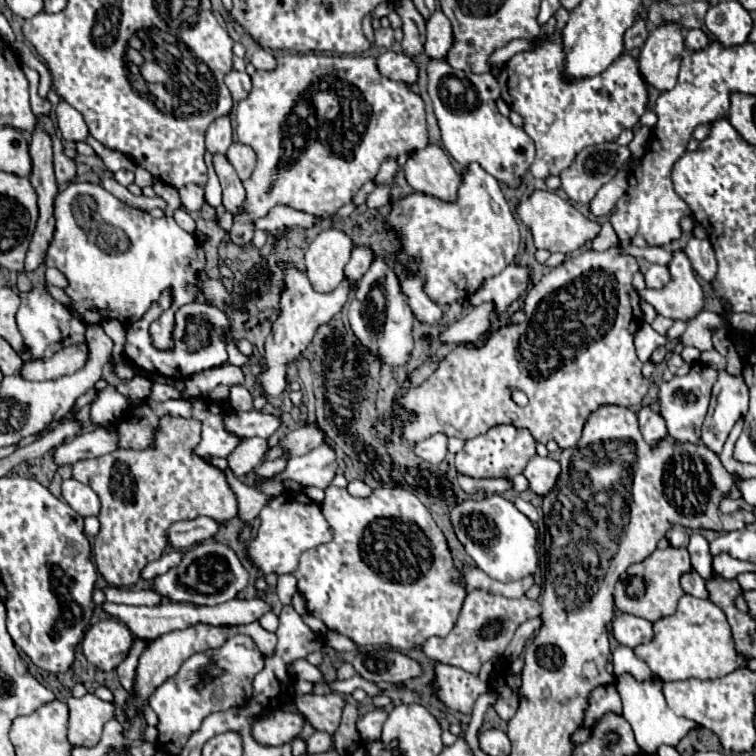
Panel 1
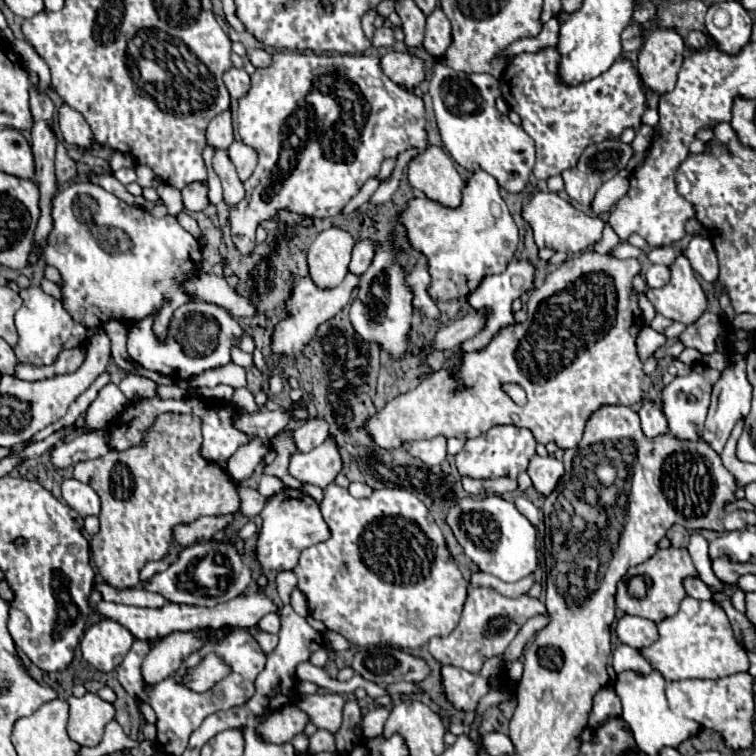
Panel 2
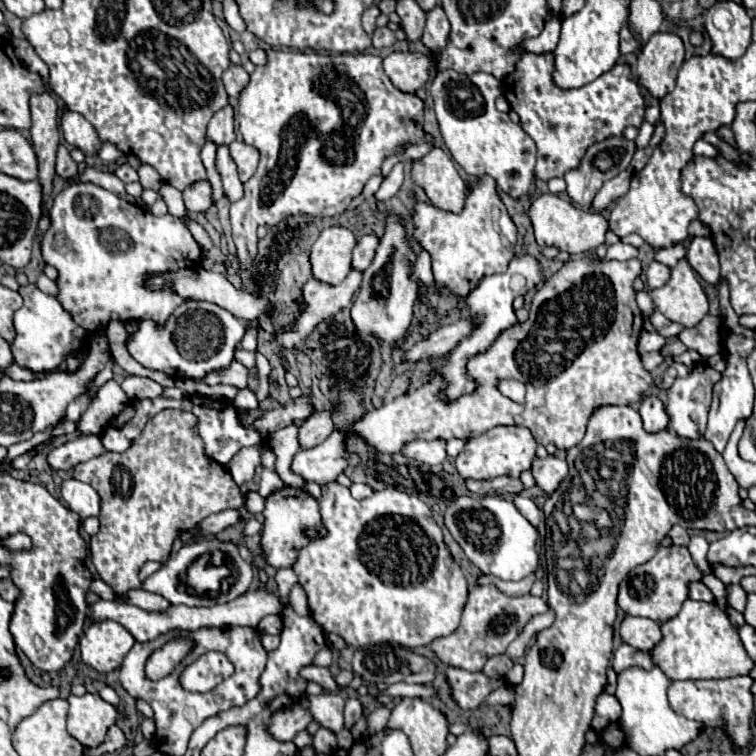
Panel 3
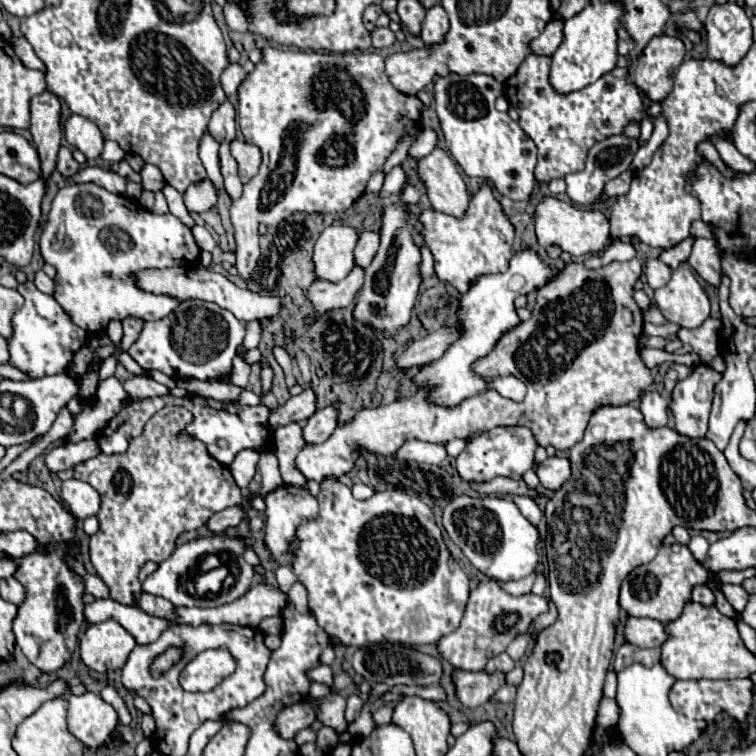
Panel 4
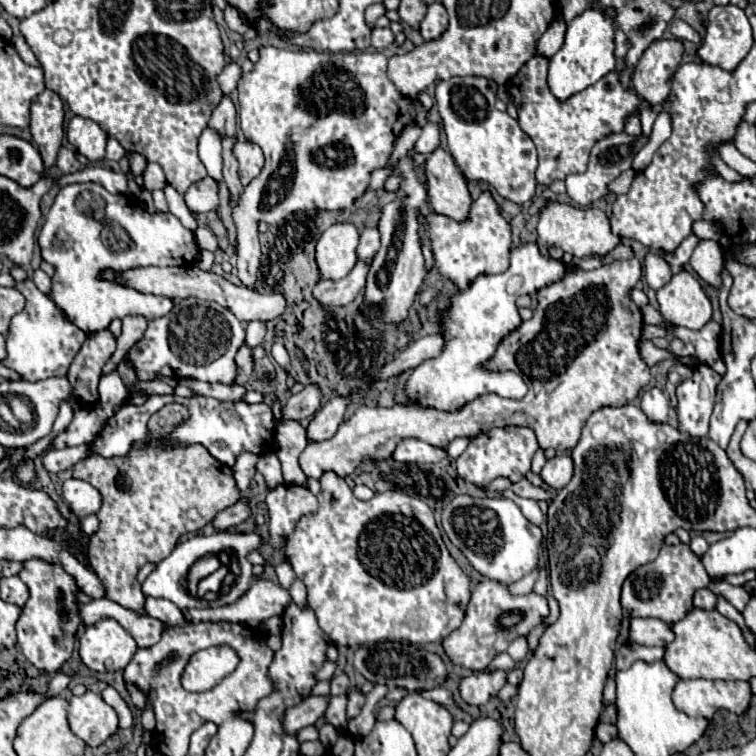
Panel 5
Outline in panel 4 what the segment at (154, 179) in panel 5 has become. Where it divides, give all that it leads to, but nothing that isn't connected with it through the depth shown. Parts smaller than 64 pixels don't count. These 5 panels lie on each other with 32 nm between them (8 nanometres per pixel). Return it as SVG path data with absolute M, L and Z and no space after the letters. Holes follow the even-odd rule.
M144 164L144 168L140 170L140 176L142 176L142 186L144 186L144 190L156 192L156 190L162 190L164 184L166 184L160 168L154 166L154 164Z

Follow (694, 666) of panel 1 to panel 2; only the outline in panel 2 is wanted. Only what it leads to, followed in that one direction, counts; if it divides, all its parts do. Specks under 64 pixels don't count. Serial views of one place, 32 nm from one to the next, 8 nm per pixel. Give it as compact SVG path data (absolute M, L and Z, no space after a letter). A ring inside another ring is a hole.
M690 596L682 600L678 614L658 622L660 638L654 646L642 648L652 668L660 670L666 680L688 680L688 678L726 678L738 672L750 670L746 650L740 646L726 612L716 602L698 602Z

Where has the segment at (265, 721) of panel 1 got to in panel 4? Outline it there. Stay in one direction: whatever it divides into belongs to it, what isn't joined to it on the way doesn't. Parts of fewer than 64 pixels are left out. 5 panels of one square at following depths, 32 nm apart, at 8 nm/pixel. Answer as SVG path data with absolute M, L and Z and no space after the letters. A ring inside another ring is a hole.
M306 700L294 706L288 706L278 714L278 734L282 738L294 738L298 730L310 726L316 720L318 704L314 700Z

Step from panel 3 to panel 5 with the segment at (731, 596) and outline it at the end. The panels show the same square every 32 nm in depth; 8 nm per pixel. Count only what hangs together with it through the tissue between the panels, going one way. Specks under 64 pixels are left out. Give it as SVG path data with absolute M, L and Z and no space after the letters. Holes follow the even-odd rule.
M688 544L678 546L662 546L658 558L650 564L640 566L636 572L632 572L622 588L622 608L628 610L632 616L640 618L658 618L668 624L676 624L692 610L692 598L696 590L710 588L718 592L718 586L712 584L726 584L726 594L748 594L742 586L732 586L726 580L710 580L700 558L690 550Z

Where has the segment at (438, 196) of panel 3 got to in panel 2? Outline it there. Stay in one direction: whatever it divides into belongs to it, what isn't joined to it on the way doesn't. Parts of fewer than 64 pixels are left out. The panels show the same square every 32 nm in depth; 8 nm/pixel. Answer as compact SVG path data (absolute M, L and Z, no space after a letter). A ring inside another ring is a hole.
M428 146L424 154L410 160L408 178L414 188L446 208L458 208L462 204L464 180L440 146Z

